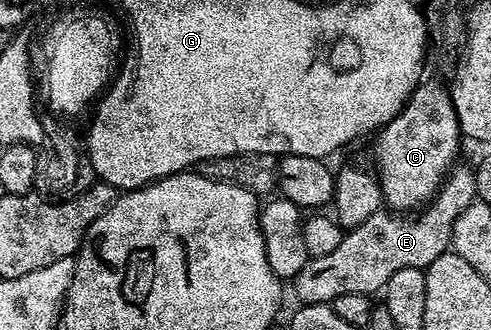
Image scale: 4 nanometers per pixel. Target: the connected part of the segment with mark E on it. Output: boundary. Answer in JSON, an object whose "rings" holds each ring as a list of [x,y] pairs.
{"rings":[[[456,164],[435,197],[414,215],[404,215],[398,211],[380,211],[369,215],[365,223],[344,232],[341,244],[330,255],[310,258],[293,278],[295,293],[300,297],[298,300],[305,305],[326,305],[337,299],[337,295],[375,295],[386,289],[389,279],[405,267],[426,270],[433,259],[451,249],[453,223],[457,223],[457,215],[461,215],[461,211],[465,211],[465,207],[469,207],[474,200],[474,168],[470,164]]]}

